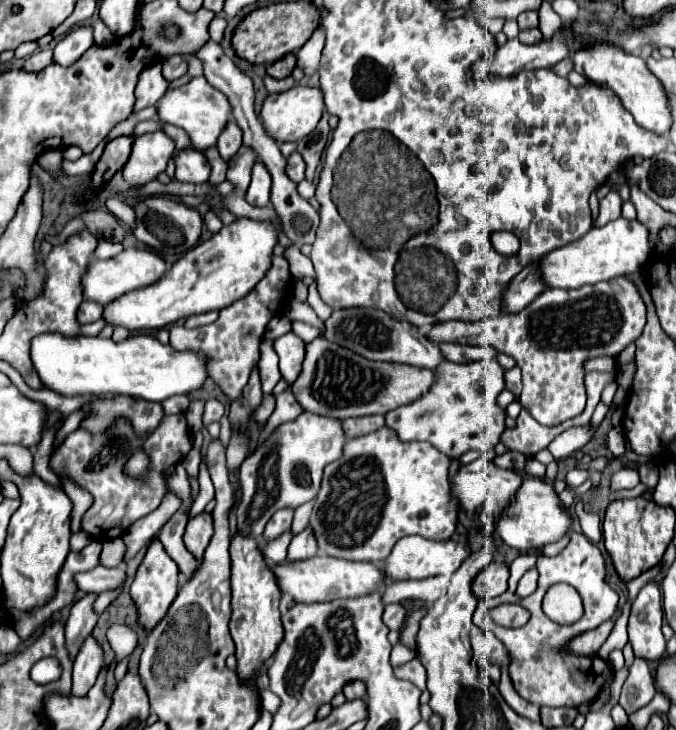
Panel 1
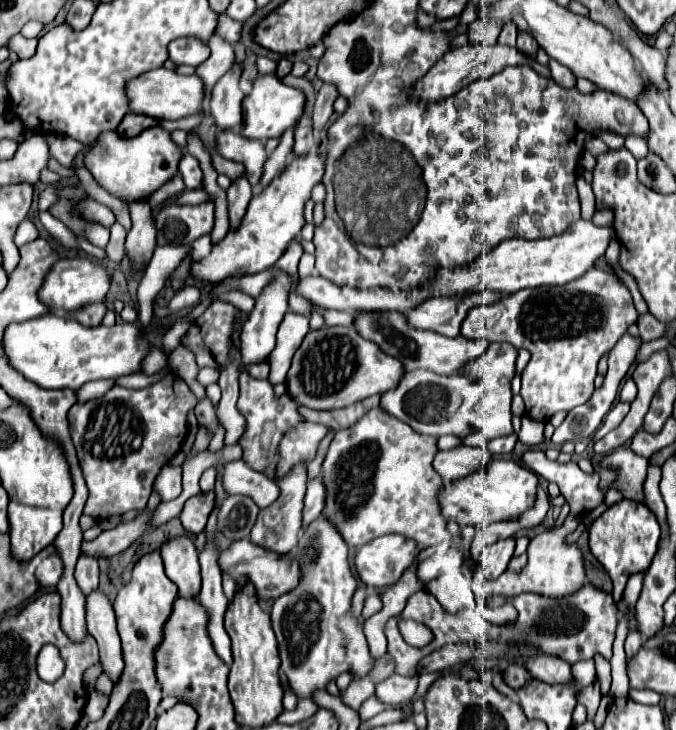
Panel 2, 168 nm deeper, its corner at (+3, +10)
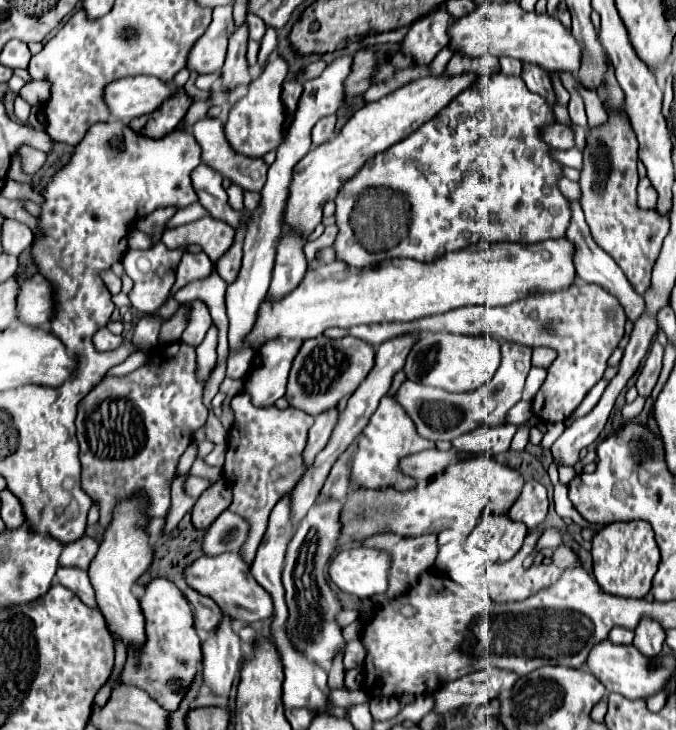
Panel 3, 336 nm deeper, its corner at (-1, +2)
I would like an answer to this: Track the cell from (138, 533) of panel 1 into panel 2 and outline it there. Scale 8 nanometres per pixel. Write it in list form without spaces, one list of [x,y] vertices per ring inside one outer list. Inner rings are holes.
[[[165,466],[155,480],[155,488],[161,494],[161,500],[175,500],[181,494],[181,468],[179,466]]]

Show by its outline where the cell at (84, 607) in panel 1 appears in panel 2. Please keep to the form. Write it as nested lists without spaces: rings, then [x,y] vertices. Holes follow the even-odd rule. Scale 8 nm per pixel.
[[[87,554],[79,556],[75,566],[75,580],[83,590],[83,594],[89,594],[99,586],[99,566],[93,556],[87,556]]]

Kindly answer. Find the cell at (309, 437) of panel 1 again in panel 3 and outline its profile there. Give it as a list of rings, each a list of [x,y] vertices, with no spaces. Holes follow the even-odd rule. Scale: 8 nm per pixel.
[[[225,510],[207,530],[203,540],[203,552],[207,556],[217,556],[223,552],[239,552],[249,536],[249,522]]]

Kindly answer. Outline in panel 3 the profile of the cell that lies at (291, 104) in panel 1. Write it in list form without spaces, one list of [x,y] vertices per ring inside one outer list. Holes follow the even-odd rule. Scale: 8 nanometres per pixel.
[[[281,56],[273,58],[265,66],[263,74],[249,84],[249,92],[233,104],[227,124],[225,124],[225,136],[239,154],[245,154],[251,158],[261,158],[267,152],[277,150],[277,146],[281,144],[283,132],[285,132],[285,122],[289,116],[285,104],[281,100],[281,84],[283,84],[283,74],[285,74],[283,66],[287,68],[285,60]]]

